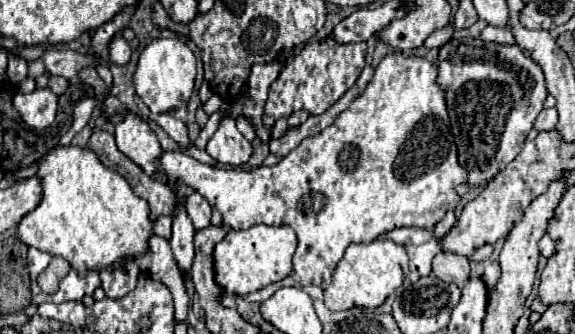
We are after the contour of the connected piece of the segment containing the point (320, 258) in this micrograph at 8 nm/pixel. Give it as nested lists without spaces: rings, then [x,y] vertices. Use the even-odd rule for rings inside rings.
[[[393,53],[387,55],[375,69],[373,79],[367,83],[365,91],[353,99],[353,103],[321,133],[311,135],[307,139],[303,139],[299,143],[297,149],[293,149],[289,155],[285,155],[277,165],[273,167],[257,167],[257,169],[235,169],[235,167],[211,167],[211,165],[203,165],[199,161],[195,161],[193,157],[185,155],[185,153],[177,153],[177,151],[167,151],[161,157],[161,171],[171,179],[171,181],[181,181],[187,183],[189,187],[193,187],[195,191],[199,191],[211,205],[215,205],[221,215],[223,215],[223,225],[231,227],[231,229],[249,229],[253,225],[273,225],[273,227],[281,227],[287,225],[295,231],[295,235],[299,237],[299,245],[293,257],[293,275],[301,285],[321,285],[323,281],[327,281],[331,277],[331,273],[335,271],[339,259],[343,257],[345,249],[349,243],[371,243],[373,239],[377,239],[379,235],[397,229],[397,227],[429,227],[435,225],[437,221],[443,219],[447,209],[455,209],[459,195],[455,193],[455,187],[459,183],[465,183],[465,169],[461,169],[461,165],[457,163],[457,147],[453,143],[453,135],[449,129],[449,113],[447,113],[447,105],[445,105],[445,91],[437,85],[437,67],[427,61],[425,57],[403,57],[401,53]]]

